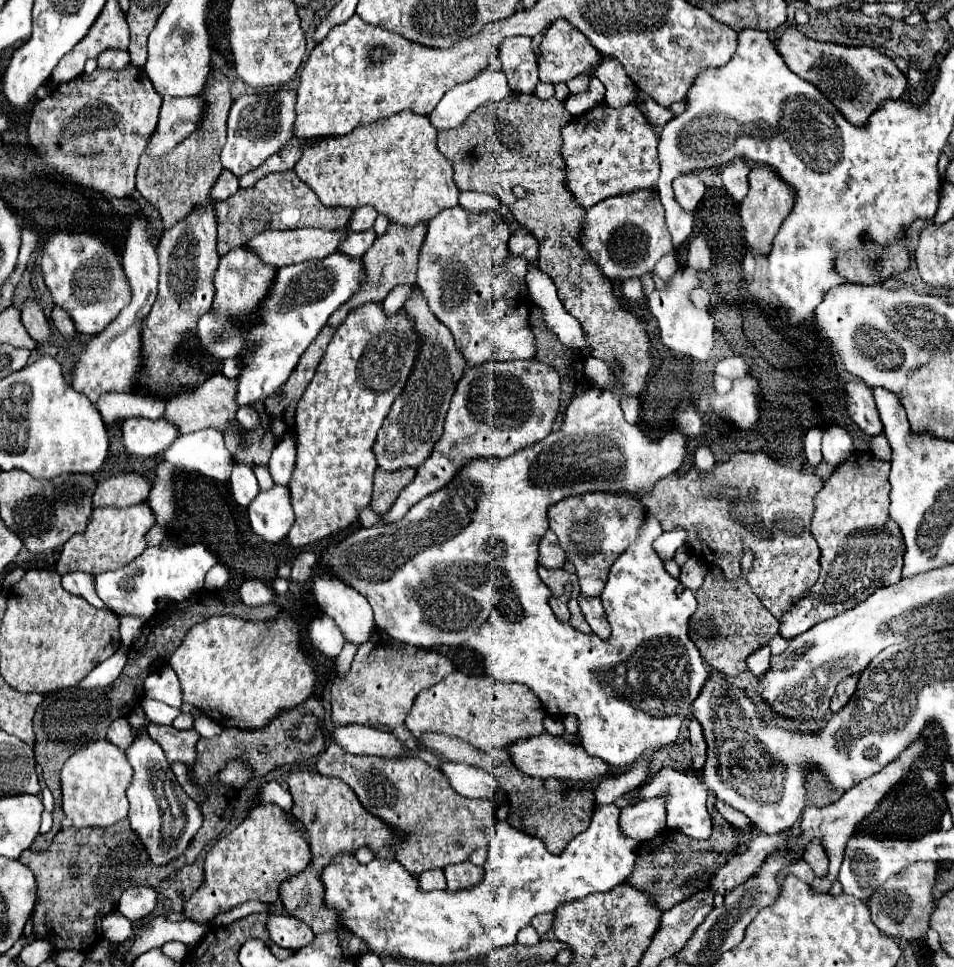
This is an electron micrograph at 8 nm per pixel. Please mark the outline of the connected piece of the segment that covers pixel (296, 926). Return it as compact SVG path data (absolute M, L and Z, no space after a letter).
M268 913L268 919L266 919L266 931L270 935L270 939L280 945L280 947L286 947L286 949L300 949L304 947L306 943L312 941L314 933L312 929L298 921L296 917L290 917L290 915L276 915L276 913Z

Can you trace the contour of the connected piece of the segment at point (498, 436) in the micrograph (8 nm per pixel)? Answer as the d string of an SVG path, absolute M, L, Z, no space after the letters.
M528 359L510 363L490 361L478 367L468 367L452 397L442 437L434 445L432 455L418 467L416 479L402 489L382 523L400 521L412 505L446 487L446 483L450 483L470 461L480 457L504 459L542 441L552 431L558 407L560 377L556 369L546 363Z

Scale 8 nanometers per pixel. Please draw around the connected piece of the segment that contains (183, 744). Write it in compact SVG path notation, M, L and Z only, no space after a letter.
M148 723L146 731L156 743L160 743L170 763L182 761L184 765L188 765L188 769L192 767L196 759L196 741L200 739L198 731L194 729L180 731L174 729L172 725L158 725L158 723Z

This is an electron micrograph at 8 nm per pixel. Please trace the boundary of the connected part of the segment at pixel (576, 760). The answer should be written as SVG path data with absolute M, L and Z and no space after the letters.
M542 733L538 737L530 737L530 739L520 739L514 745L510 745L508 753L510 753L512 761L516 763L516 767L522 769L522 773L526 773L530 777L540 777L540 779L554 777L554 779L568 779L568 781L588 783L588 781L600 779L600 777L610 773L610 765L606 765L602 759L590 757L572 739L554 737L550 733Z

